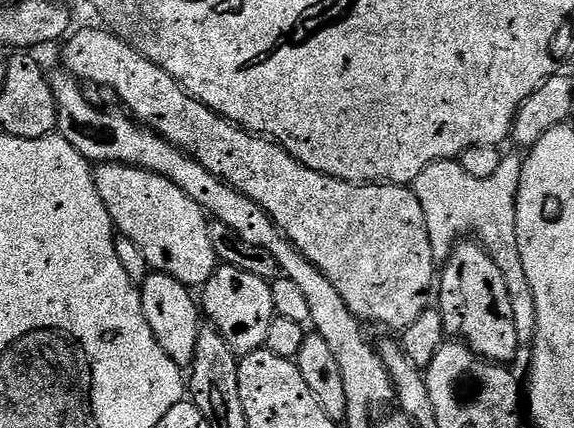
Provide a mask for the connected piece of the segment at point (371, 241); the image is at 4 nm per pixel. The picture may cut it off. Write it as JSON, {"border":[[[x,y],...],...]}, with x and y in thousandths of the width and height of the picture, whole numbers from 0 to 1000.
{"border":[[[132,70],[115,93],[118,100],[110,119],[108,154],[139,196],[160,194],[166,203],[195,213],[216,241],[213,248],[225,262],[230,280],[240,283],[251,297],[261,297],[287,329],[357,386],[364,404],[371,404],[380,418],[390,418],[401,437],[409,437],[427,460],[448,470],[448,479],[455,479],[455,488],[469,498],[469,507],[488,530],[503,565],[538,612],[552,619],[552,629],[559,629],[559,638],[566,638],[573,657],[580,657],[580,668],[587,673],[587,685],[594,685],[601,713],[608,713],[608,722],[634,757],[662,755],[667,764],[683,764],[688,778],[700,778],[713,759],[720,759],[720,750],[726,750],[726,741],[733,741],[737,727],[746,724],[744,687],[749,680],[753,687],[761,661],[761,610],[754,600],[740,498],[733,498],[733,470],[726,470],[714,435],[605,428],[599,418],[582,418],[531,390],[484,334],[422,304],[376,259],[364,257],[352,236],[326,220],[326,210],[307,194],[301,180],[294,180],[287,161],[267,152],[267,143],[239,124],[239,114],[232,114],[192,72],[171,70]]]}

